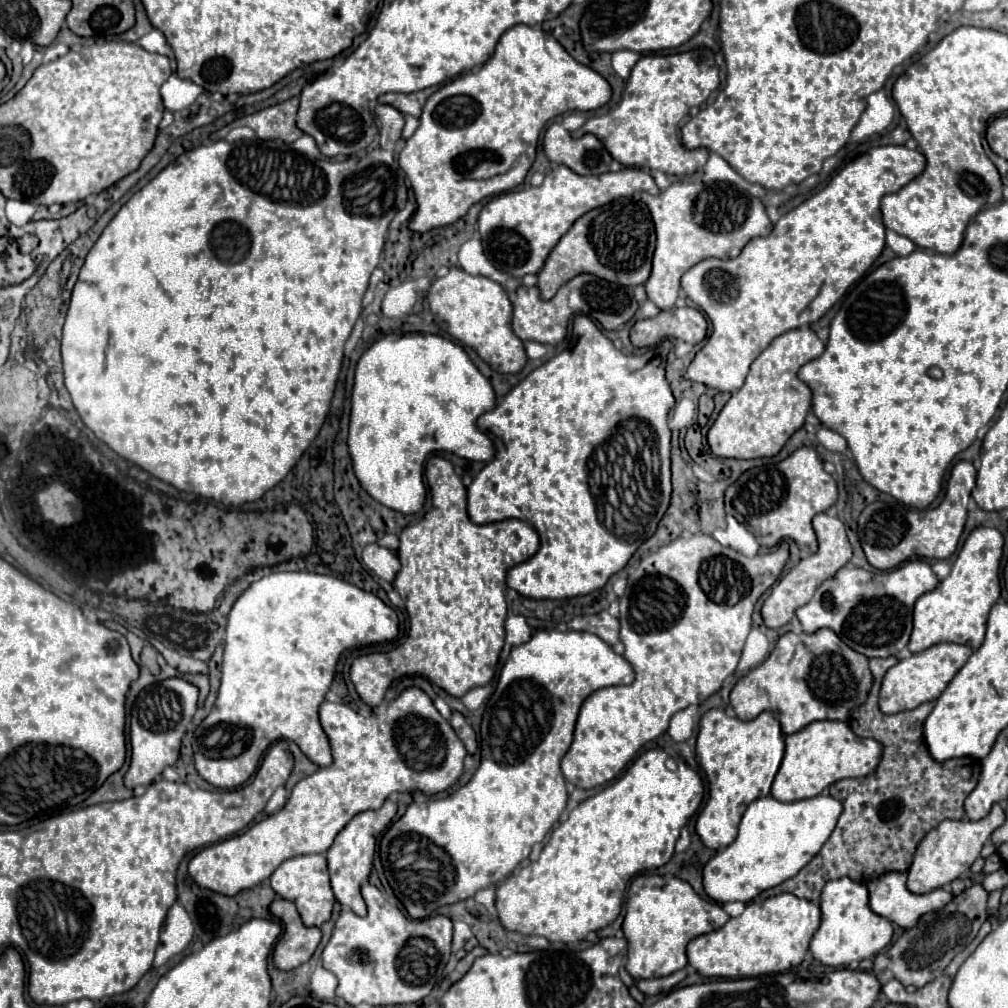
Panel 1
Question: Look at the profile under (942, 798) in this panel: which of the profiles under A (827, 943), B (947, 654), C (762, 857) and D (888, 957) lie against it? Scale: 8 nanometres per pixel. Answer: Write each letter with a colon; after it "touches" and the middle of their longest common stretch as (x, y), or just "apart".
A: touches (839, 878)
B: touches (902, 710)
C: touches (819, 849)
D: apart

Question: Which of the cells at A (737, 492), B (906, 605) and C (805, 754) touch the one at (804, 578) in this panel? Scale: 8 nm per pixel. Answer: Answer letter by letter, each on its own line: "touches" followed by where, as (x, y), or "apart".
A: touches (815, 533)
B: touches (817, 589)
C: apart

